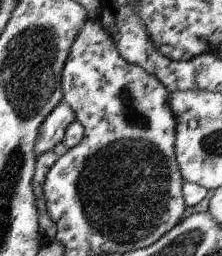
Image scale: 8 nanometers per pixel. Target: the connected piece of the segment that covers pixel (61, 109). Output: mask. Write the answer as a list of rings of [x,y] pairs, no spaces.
[[[59,102],[39,127],[37,141],[34,143],[36,157],[51,152],[58,143],[61,143],[65,137],[66,125],[73,121],[74,112],[65,102]]]

